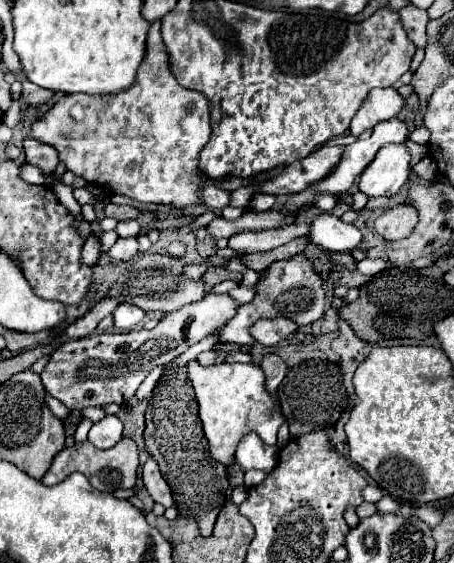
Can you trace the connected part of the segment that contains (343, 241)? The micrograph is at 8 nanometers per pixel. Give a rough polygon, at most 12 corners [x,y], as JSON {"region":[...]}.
{"region":[[323,212],[309,224],[309,242],[325,250],[353,250],[361,232]]}

